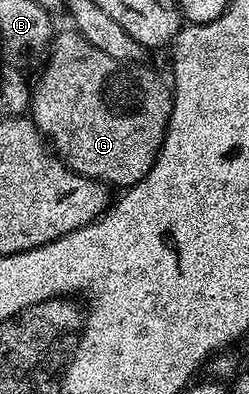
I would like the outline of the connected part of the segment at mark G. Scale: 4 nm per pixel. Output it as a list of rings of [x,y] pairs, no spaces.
[[[72,28],[61,30],[53,37],[47,58],[40,79],[32,86],[30,117],[50,143],[56,157],[76,174],[96,178],[112,188],[138,184],[146,172],[150,172],[168,131],[172,115],[169,83],[165,79],[163,82],[154,71],[147,70],[147,65],[125,64],[114,60],[114,56],[106,56],[106,52],[94,48],[90,40]]]

